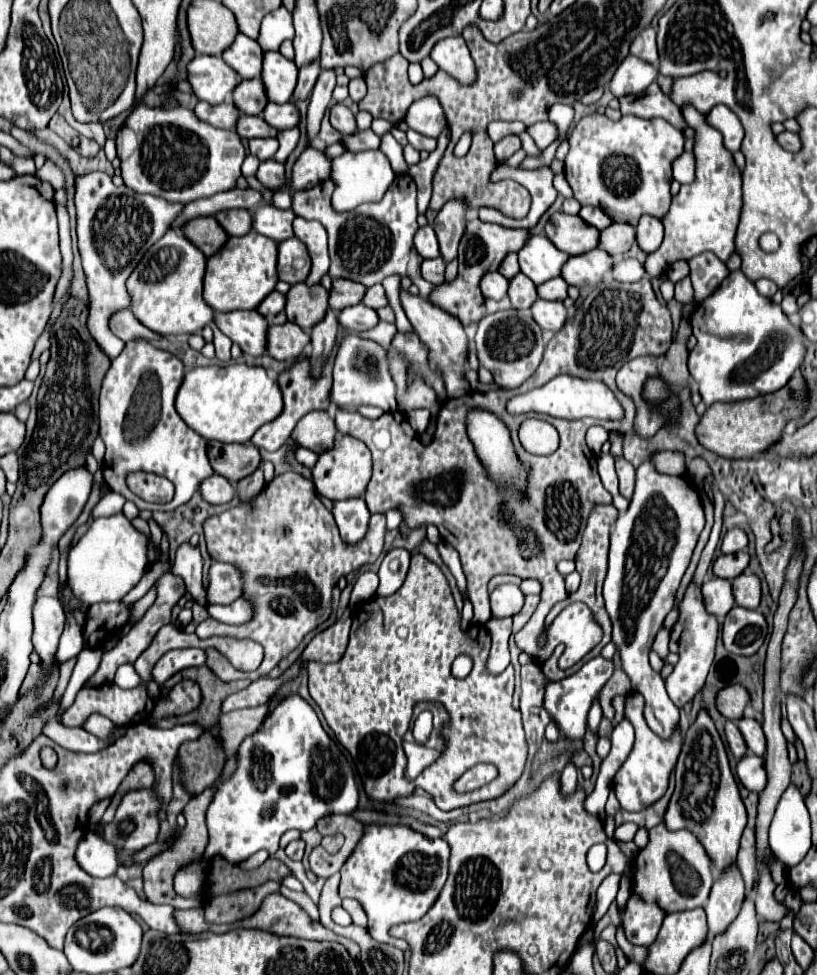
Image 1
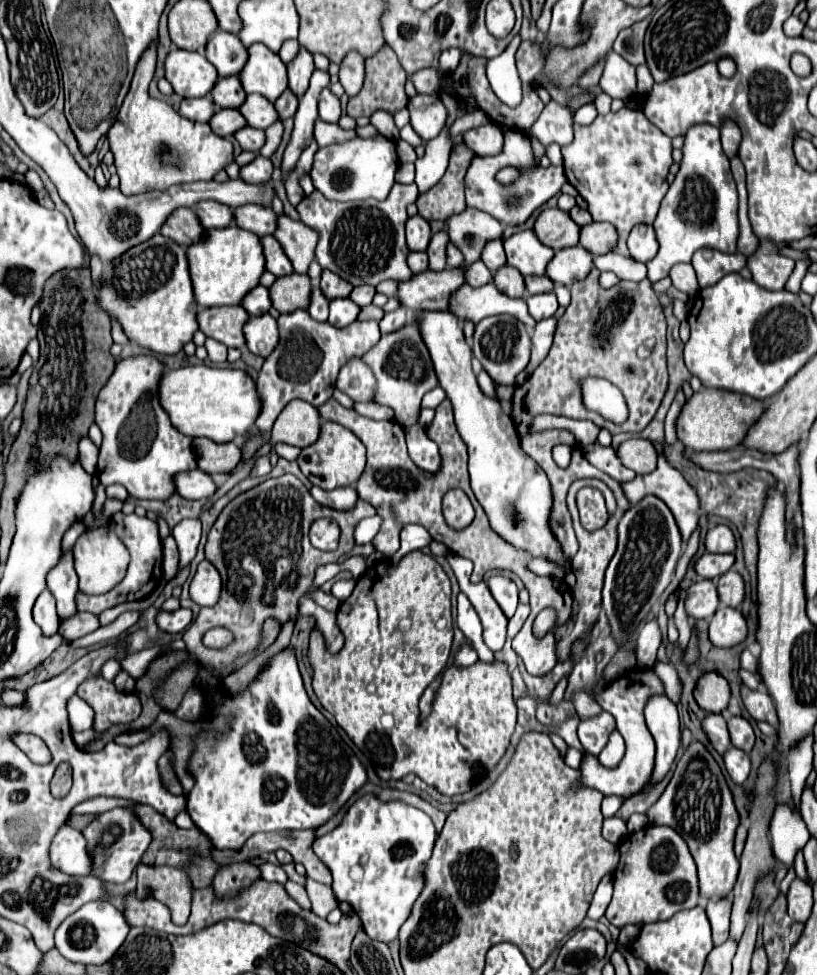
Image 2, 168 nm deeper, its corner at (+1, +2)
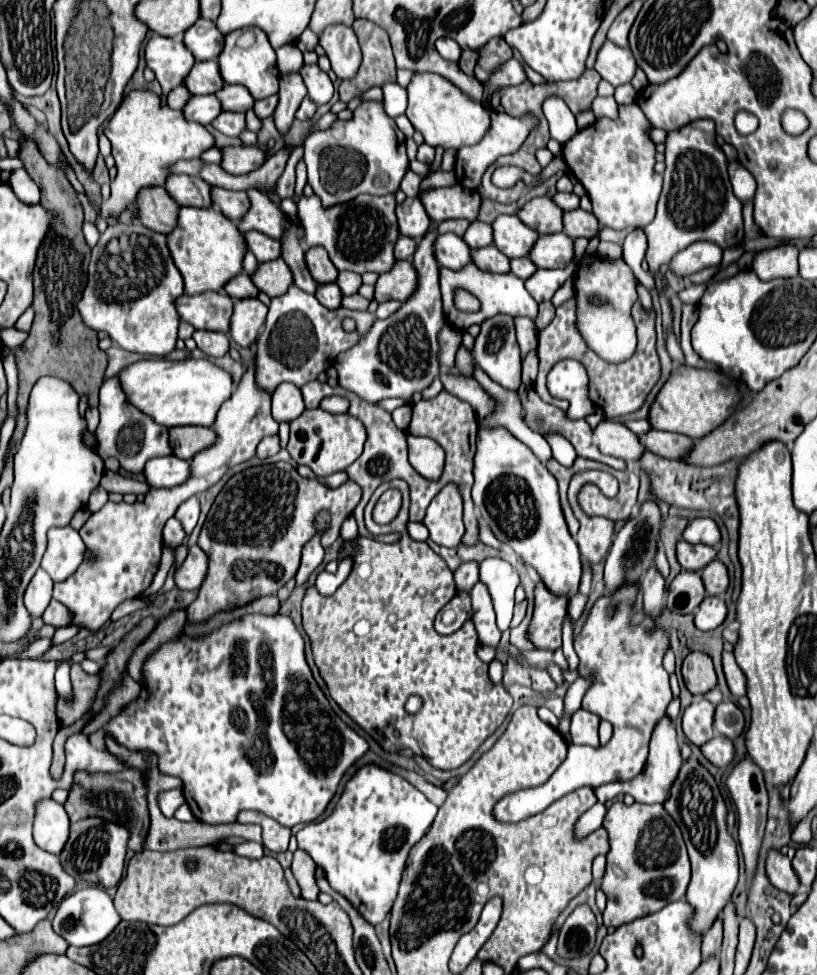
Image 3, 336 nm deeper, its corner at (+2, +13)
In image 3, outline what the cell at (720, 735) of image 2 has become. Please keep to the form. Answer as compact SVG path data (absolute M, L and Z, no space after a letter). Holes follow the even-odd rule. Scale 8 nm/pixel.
M706 698L692 702L684 714L682 714L682 730L686 734L686 738L696 744L702 746L708 740L714 738L716 730L712 728L712 716L714 716L716 706L712 702L708 702Z

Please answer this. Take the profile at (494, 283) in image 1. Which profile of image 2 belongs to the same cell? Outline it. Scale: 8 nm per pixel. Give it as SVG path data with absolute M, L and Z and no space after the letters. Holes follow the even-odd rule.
M475 261L471 265L461 265L463 269L463 275L465 275L465 283L471 285L471 287L481 287L489 281L493 281L493 273L481 263L481 261Z

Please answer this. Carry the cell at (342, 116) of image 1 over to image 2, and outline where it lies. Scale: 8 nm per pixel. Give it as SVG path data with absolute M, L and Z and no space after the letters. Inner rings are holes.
M323 89L319 95L319 119L327 123L337 123L339 117L341 117L339 99L329 89Z

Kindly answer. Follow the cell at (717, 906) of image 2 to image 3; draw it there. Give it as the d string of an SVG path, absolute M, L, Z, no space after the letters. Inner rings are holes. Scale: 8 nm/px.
M716 918L712 928L704 934L704 940L702 940L702 958L718 954L720 944L722 944L722 920Z

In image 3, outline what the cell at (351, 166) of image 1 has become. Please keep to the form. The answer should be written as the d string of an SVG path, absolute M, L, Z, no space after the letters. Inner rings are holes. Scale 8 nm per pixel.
M362 102L360 108L354 110L352 120L348 122L336 120L328 130L312 132L304 142L304 162L308 166L308 182L314 188L314 192L322 198L324 206L352 200L358 194L374 194L374 196L392 194L398 190L400 180L408 170L404 134L398 130L396 122L384 112L380 102Z

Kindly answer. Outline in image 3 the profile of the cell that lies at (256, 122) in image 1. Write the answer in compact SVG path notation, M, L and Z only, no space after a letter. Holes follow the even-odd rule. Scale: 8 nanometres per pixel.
M192 96L190 102L184 106L184 116L188 120L194 120L198 124L212 124L212 120L216 120L216 116L220 116L222 108L220 108L220 100L216 100L216 96Z

